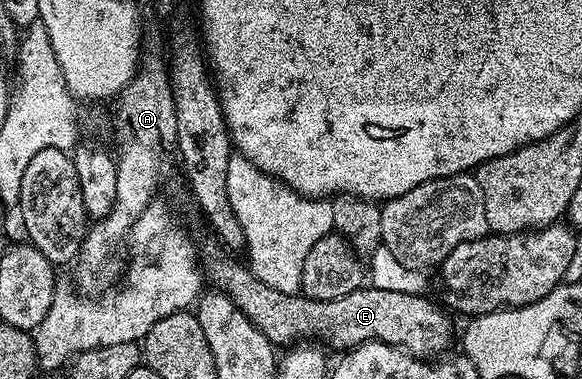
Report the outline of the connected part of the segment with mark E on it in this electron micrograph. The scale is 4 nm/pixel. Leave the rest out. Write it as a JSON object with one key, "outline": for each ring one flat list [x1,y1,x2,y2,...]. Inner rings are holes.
{"outline":[[222,248,215,249,201,261,205,277,216,290,232,297,241,311,276,347,291,347,302,342,302,337,320,337,338,351,346,351,366,341,381,341,396,345,406,353,420,359,439,359,448,352,451,340,456,340,457,329,451,322,452,314,438,300,430,301,427,295,381,291,364,287,341,299,315,301,312,297,282,294,254,276,242,260,234,261]]}

